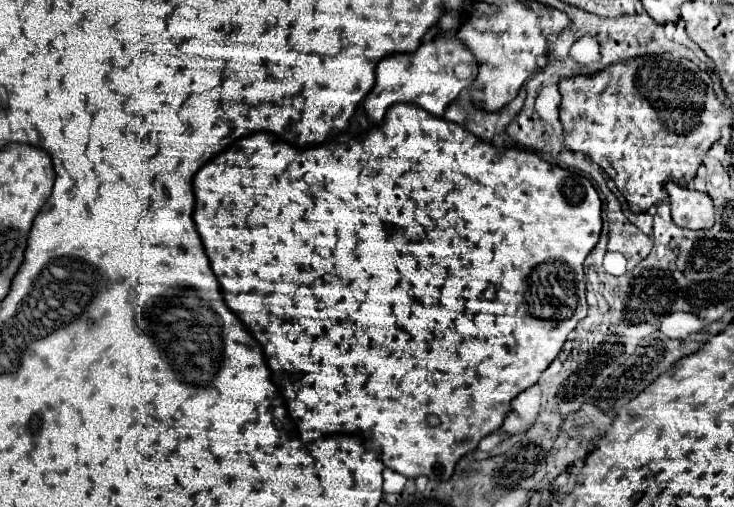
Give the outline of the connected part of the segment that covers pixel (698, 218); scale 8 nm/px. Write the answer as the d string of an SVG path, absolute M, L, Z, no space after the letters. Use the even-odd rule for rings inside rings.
M675 182L667 184L667 192L671 204L671 218L677 226L687 230L701 230L715 224L715 212L709 194L683 188Z

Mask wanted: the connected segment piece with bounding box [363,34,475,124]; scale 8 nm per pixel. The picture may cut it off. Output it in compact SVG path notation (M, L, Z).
M443 34L435 40L423 42L421 48L417 48L415 52L385 56L377 64L375 86L363 100L363 108L369 120L373 124L381 124L385 112L399 102L415 104L433 116L443 116L445 108L459 96L461 90L465 90L471 84L469 78L461 80L455 74L455 66L461 60L467 64L475 64L473 54L461 44L461 40L457 40L457 34Z

